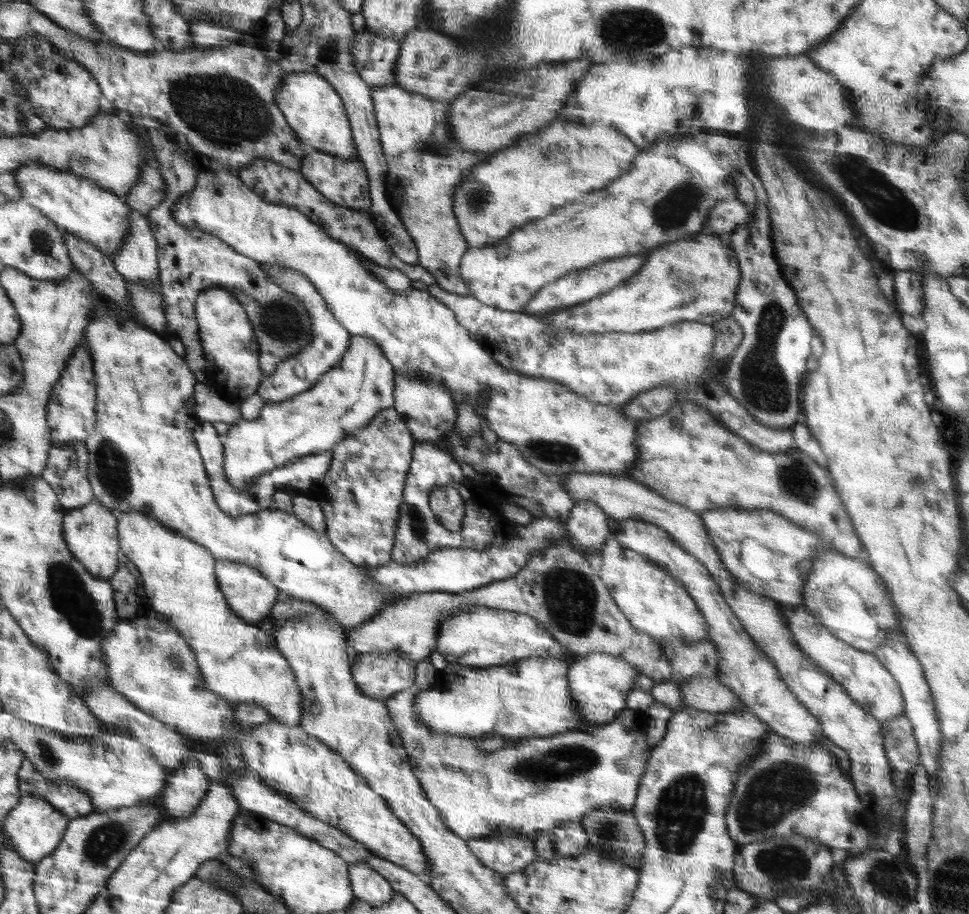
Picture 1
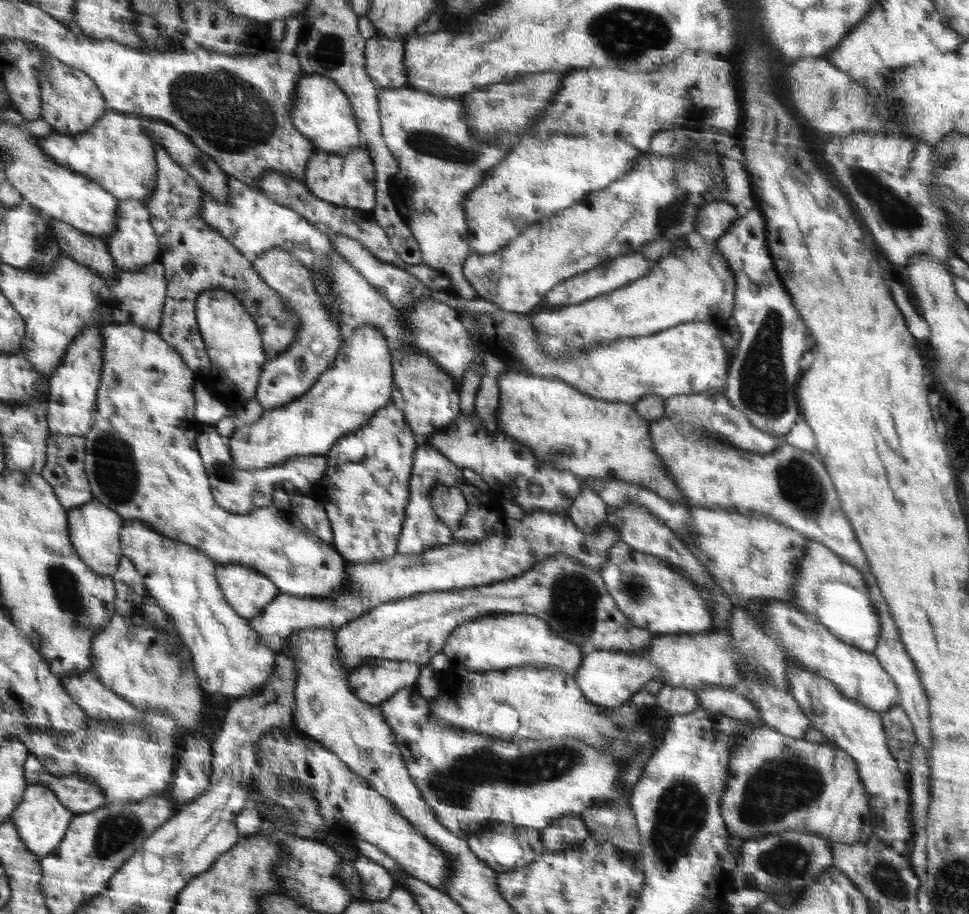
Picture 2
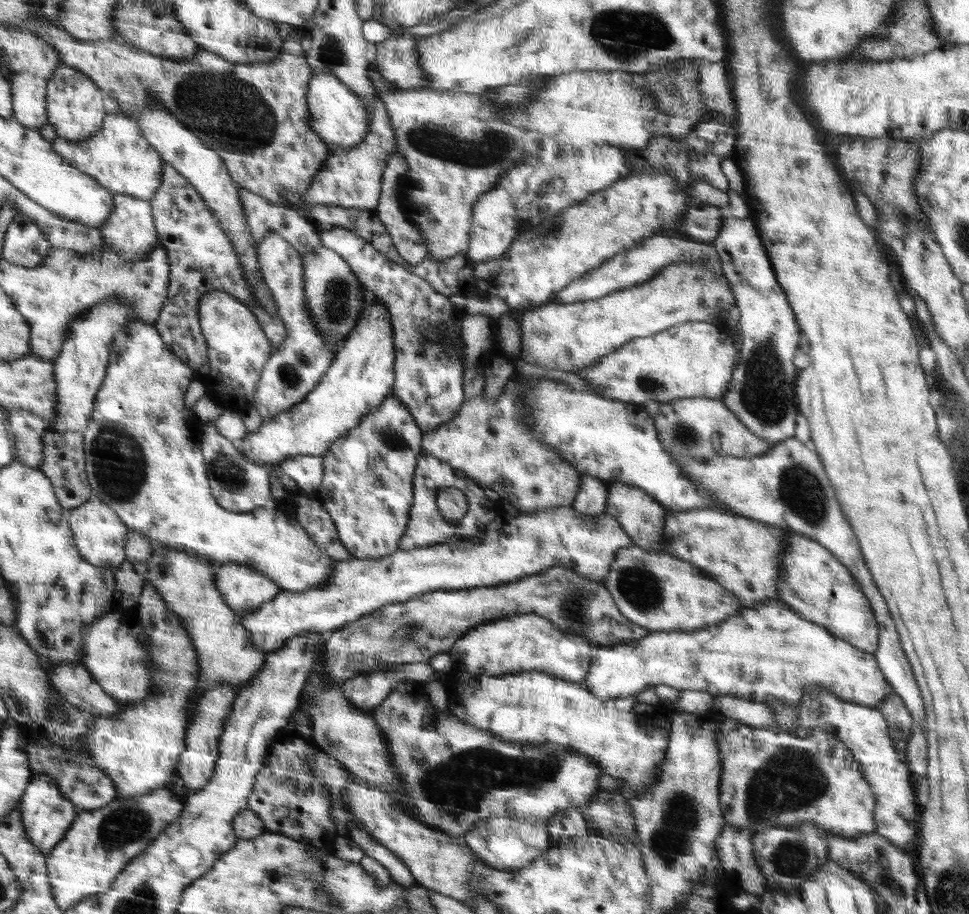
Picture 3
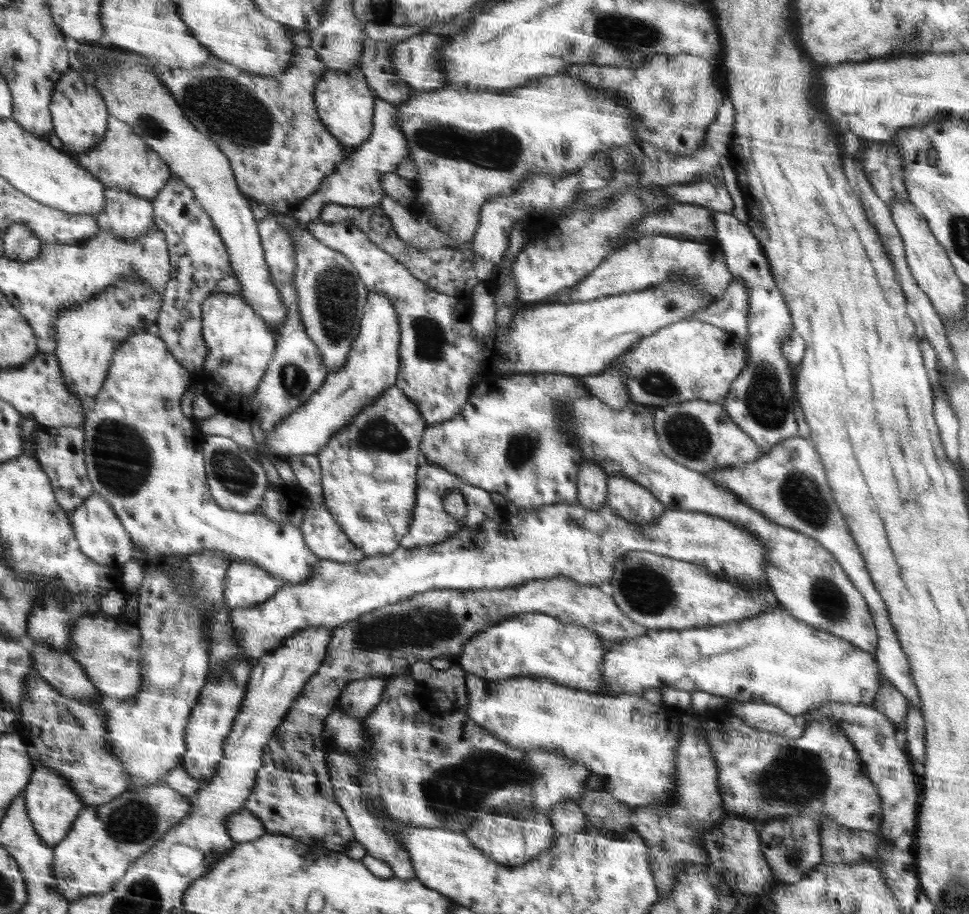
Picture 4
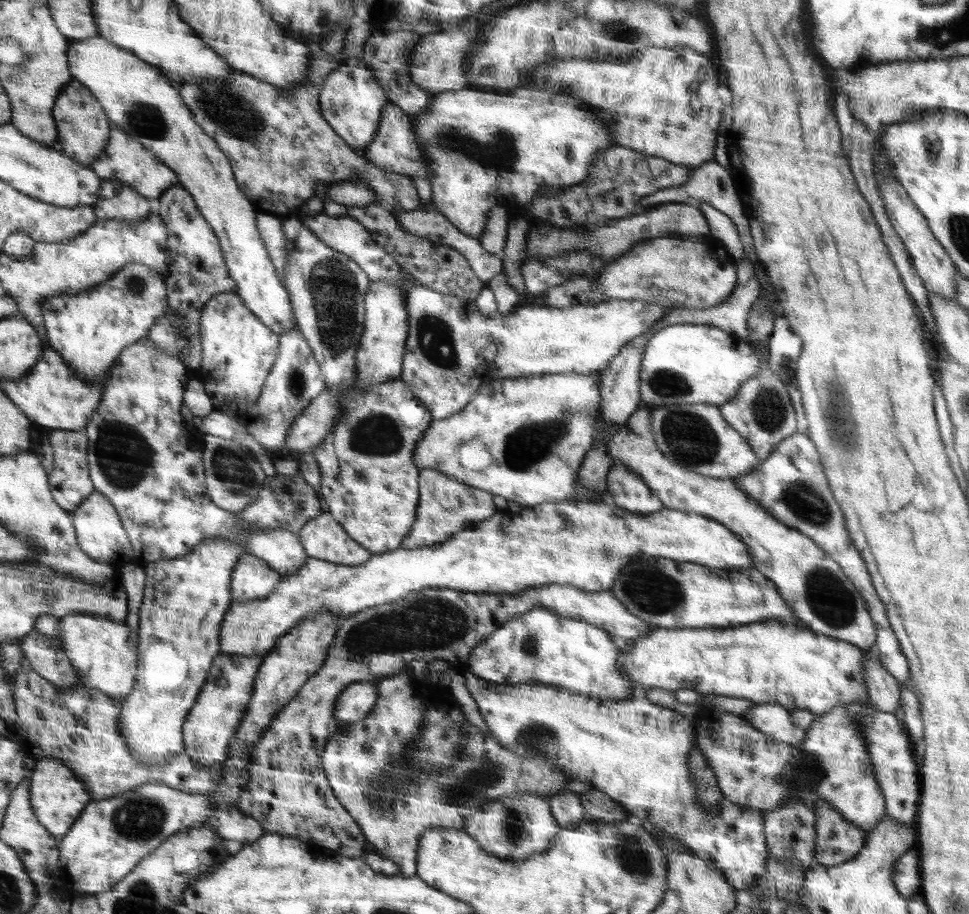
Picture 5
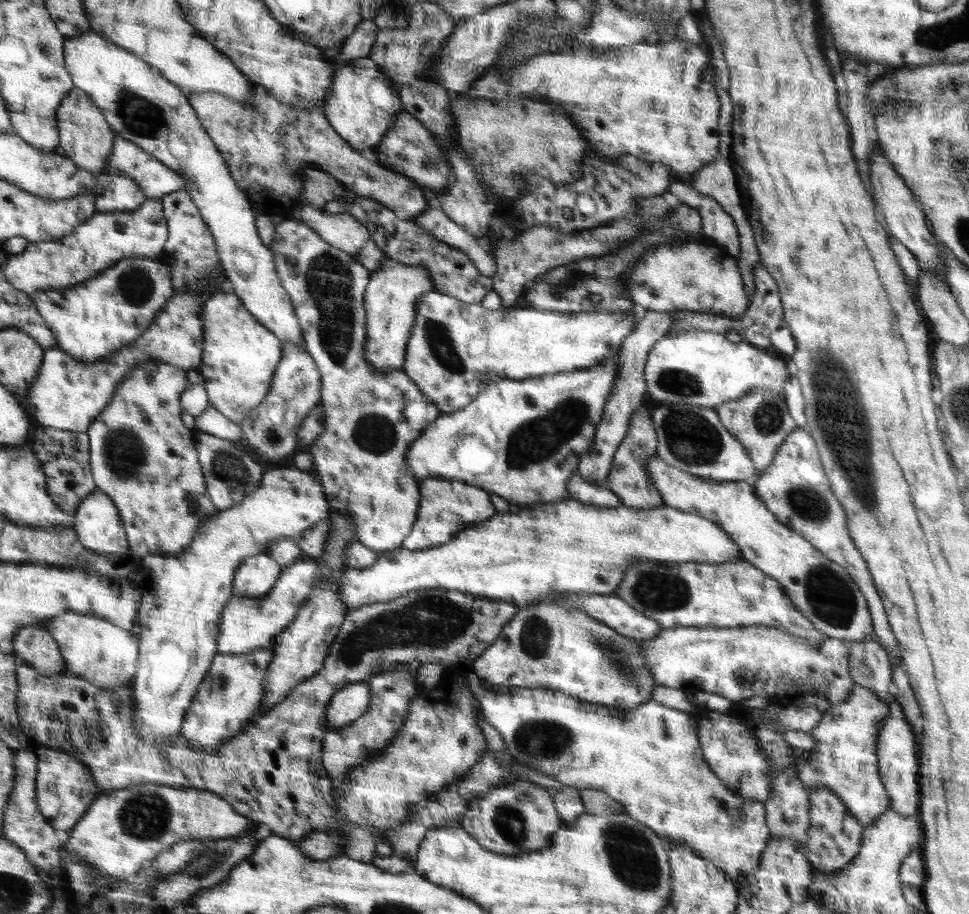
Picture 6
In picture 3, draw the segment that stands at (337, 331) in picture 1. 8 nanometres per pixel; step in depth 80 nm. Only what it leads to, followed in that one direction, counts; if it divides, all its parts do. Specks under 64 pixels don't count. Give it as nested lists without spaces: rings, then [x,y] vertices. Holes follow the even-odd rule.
[[[270,231],[257,245],[257,261],[265,284],[277,302],[277,315],[283,320],[287,330],[285,342],[270,355],[257,384],[257,394],[252,405],[256,407],[264,422],[302,402],[329,370],[336,356],[319,328],[313,323],[309,308],[306,306],[306,288],[303,281],[306,268],[303,267],[302,256],[297,249],[288,240],[282,239],[278,233]]]

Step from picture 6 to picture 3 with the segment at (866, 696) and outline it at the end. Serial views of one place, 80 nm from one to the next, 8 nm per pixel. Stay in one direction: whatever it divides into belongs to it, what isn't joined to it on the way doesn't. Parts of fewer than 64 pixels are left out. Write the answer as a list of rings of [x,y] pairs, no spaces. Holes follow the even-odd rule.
[[[730,718],[714,724],[713,730],[714,748],[718,748],[722,761],[719,801],[726,826],[749,828],[754,833],[760,833],[777,826],[799,826],[811,820],[826,834],[837,834],[844,838],[875,832],[876,797],[862,776],[860,763],[854,758],[853,752],[832,733],[812,728],[810,735],[802,738],[772,727],[751,727]]]

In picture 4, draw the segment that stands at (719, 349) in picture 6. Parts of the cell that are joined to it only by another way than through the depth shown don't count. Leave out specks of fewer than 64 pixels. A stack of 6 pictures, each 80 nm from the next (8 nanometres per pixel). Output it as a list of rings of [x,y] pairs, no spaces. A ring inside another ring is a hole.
[[[686,319],[641,338],[612,362],[625,366],[625,387],[633,403],[659,408],[703,400],[722,404],[733,382],[745,367],[745,341],[713,324]]]

